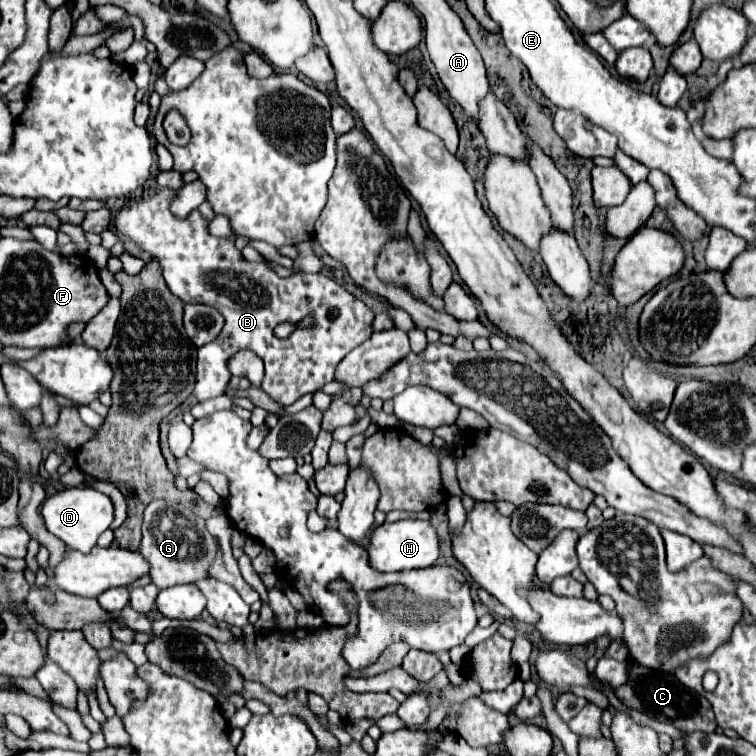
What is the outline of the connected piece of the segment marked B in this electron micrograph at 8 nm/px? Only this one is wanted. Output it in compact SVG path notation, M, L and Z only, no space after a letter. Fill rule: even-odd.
M157 187L155 195L121 207L113 219L113 227L117 233L129 237L139 249L143 249L145 253L149 253L153 259L159 261L163 279L175 297L179 297L183 303L211 305L225 317L225 327L221 329L219 337L215 341L199 347L197 381L195 381L193 397L197 401L209 401L219 395L225 395L227 383L231 379L227 361L241 349L251 349L265 361L265 391L281 405L291 405L301 395L305 395L309 391L319 391L325 383L333 381L339 361L373 333L371 321L373 321L375 313L363 301L355 299L351 293L347 293L339 283L335 283L327 275L301 273L301 275L291 275L291 277L283 279L283 277L275 275L265 263L243 261L243 255L235 247L233 241L219 241L217 237L211 237L211 233L207 233L207 219L199 213L199 209L195 209L195 213L189 213L185 219L175 217L169 209L171 201L175 199L175 193L177 191L171 187ZM309 313L315 315L317 323L323 325L323 329L295 329L291 333L291 337L287 337L287 339L275 337L273 329L279 323L285 323L285 321L299 323Z

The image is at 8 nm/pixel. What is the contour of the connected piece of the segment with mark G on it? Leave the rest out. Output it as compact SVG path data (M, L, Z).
M157 499L147 505L143 519L143 541L139 553L149 563L149 577L159 589L173 587L179 583L195 583L201 577L209 575L209 565L215 557L215 539L207 533L205 521L181 509L181 505Z

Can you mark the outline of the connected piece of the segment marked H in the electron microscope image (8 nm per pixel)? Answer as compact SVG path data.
M403 519L397 523L383 523L373 531L369 561L377 571L405 571L405 569L423 569L435 565L439 559L439 537L431 521L421 519Z

